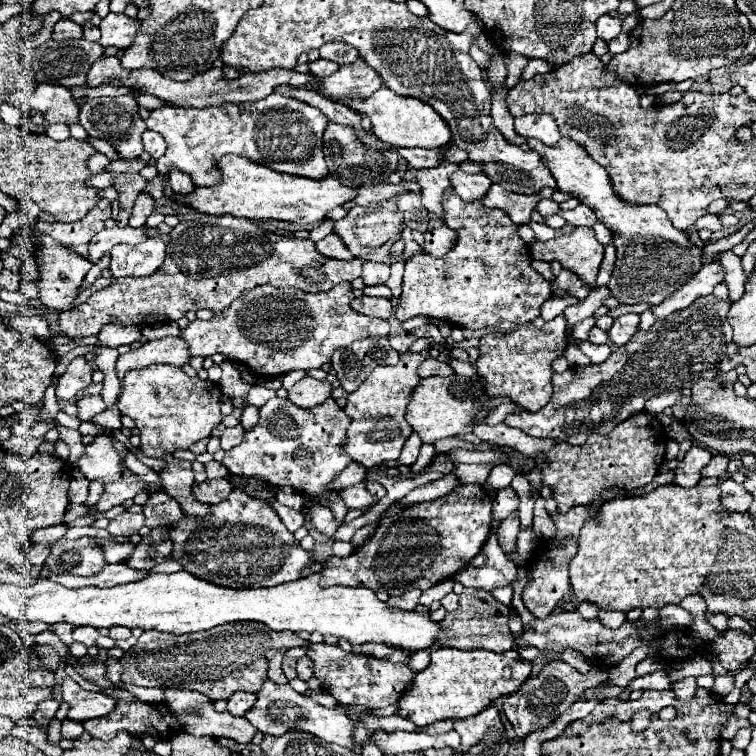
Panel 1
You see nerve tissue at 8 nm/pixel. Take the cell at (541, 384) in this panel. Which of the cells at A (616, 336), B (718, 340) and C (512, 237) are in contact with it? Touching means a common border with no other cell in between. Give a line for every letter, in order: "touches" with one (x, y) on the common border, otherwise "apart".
A: apart
B: touches (548, 400)
C: touches (514, 329)

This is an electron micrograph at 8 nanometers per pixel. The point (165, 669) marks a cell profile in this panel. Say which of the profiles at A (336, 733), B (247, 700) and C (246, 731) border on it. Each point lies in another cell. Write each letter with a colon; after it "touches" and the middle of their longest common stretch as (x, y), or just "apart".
A: touches (261, 686)
B: touches (240, 690)
C: touches (193, 690)

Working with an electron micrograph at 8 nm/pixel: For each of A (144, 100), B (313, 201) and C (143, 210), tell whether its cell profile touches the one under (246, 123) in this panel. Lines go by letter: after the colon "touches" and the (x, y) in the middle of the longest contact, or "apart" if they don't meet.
A: touches (158, 106)
B: touches (260, 165)
C: touches (150, 195)

